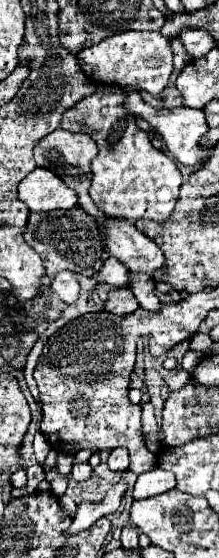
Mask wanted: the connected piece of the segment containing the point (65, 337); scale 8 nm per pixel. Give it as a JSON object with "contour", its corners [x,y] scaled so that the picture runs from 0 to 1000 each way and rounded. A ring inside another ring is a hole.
{"contour":[[[447,559],[447,563],[384,563],[311,577],[219,606],[219,613],[201,616],[201,631],[164,652],[155,681],[183,699],[183,731],[201,742],[183,756],[183,774],[219,785],[237,806],[256,806],[265,814],[338,814],[384,803],[420,810],[575,803],[594,814],[594,846],[648,849],[712,835],[712,814],[694,814],[662,794],[653,797],[644,726],[603,724],[584,717],[584,699],[594,699],[584,688],[621,649],[630,599],[639,595],[621,591],[621,573],[594,573],[594,566],[521,566],[493,559]]]}

